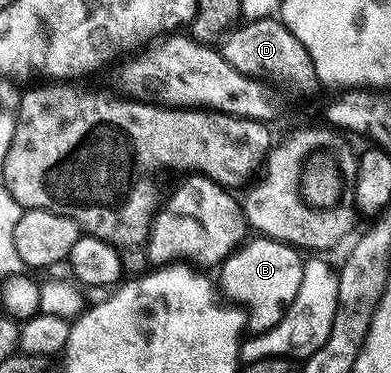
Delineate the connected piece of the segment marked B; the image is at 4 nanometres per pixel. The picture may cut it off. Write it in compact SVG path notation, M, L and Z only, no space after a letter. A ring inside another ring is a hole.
M258 234L253 238L239 244L222 261L220 288L229 301L244 306L248 313L249 327L259 333L276 326L276 322L280 322L284 306L296 298L296 290L300 290L300 278L304 278L304 256L299 249L290 244L281 244L268 236Z

